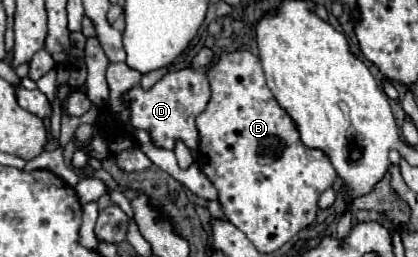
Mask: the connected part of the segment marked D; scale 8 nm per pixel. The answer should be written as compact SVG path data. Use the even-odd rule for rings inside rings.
M183 67L161 77L151 89L133 87L121 95L121 101L129 107L131 127L145 129L153 143L161 149L173 149L177 139L183 139L189 149L197 149L199 133L195 127L195 117L207 107L211 97L209 81L205 73L193 71L193 67Z

